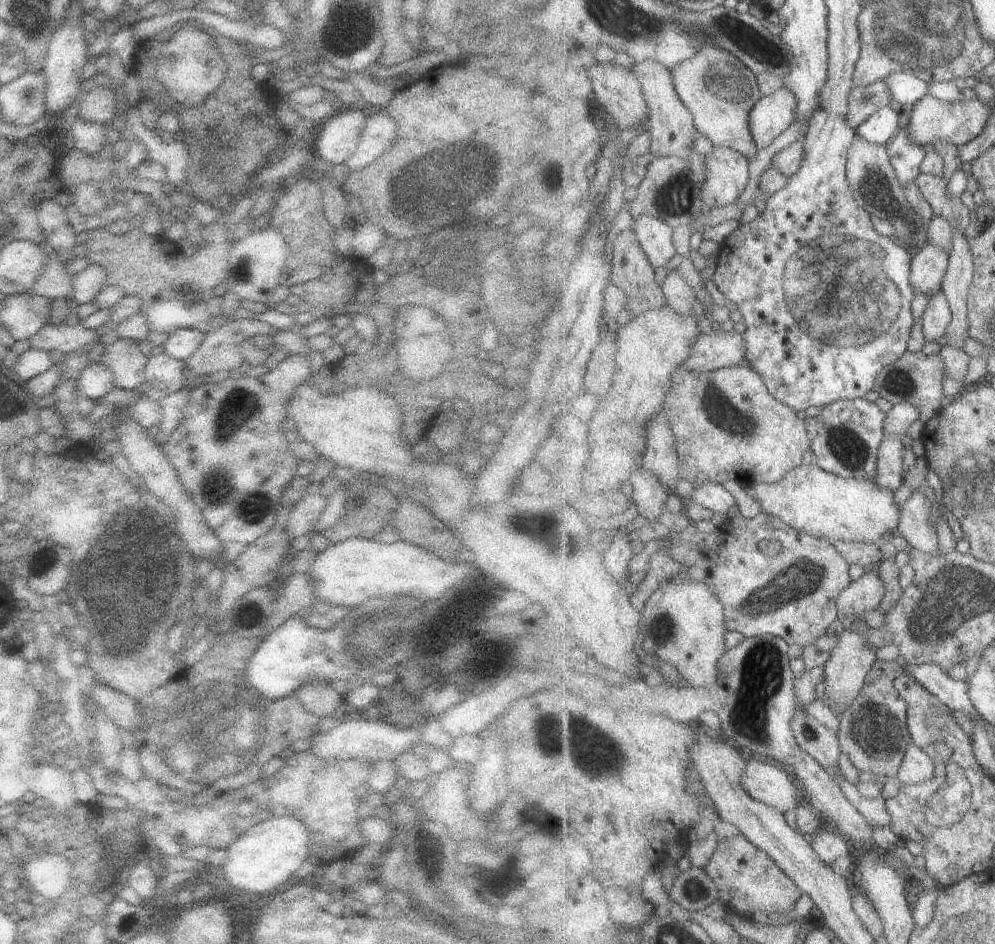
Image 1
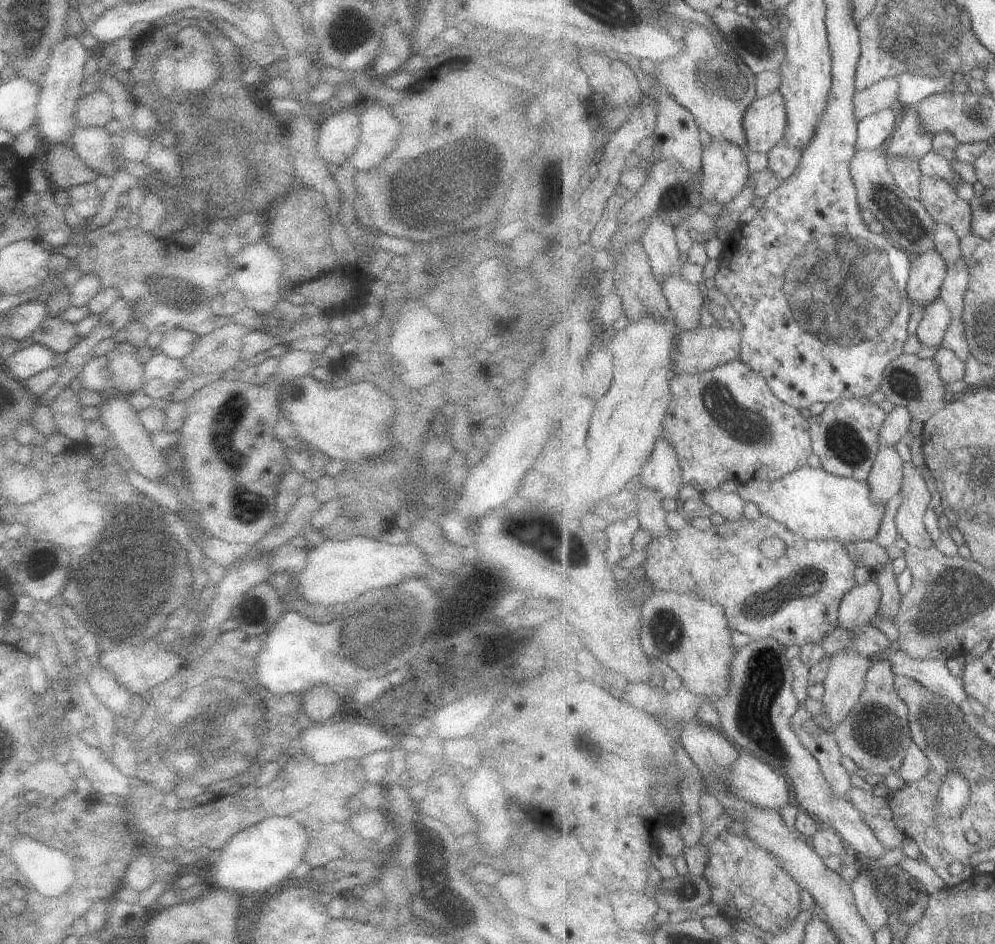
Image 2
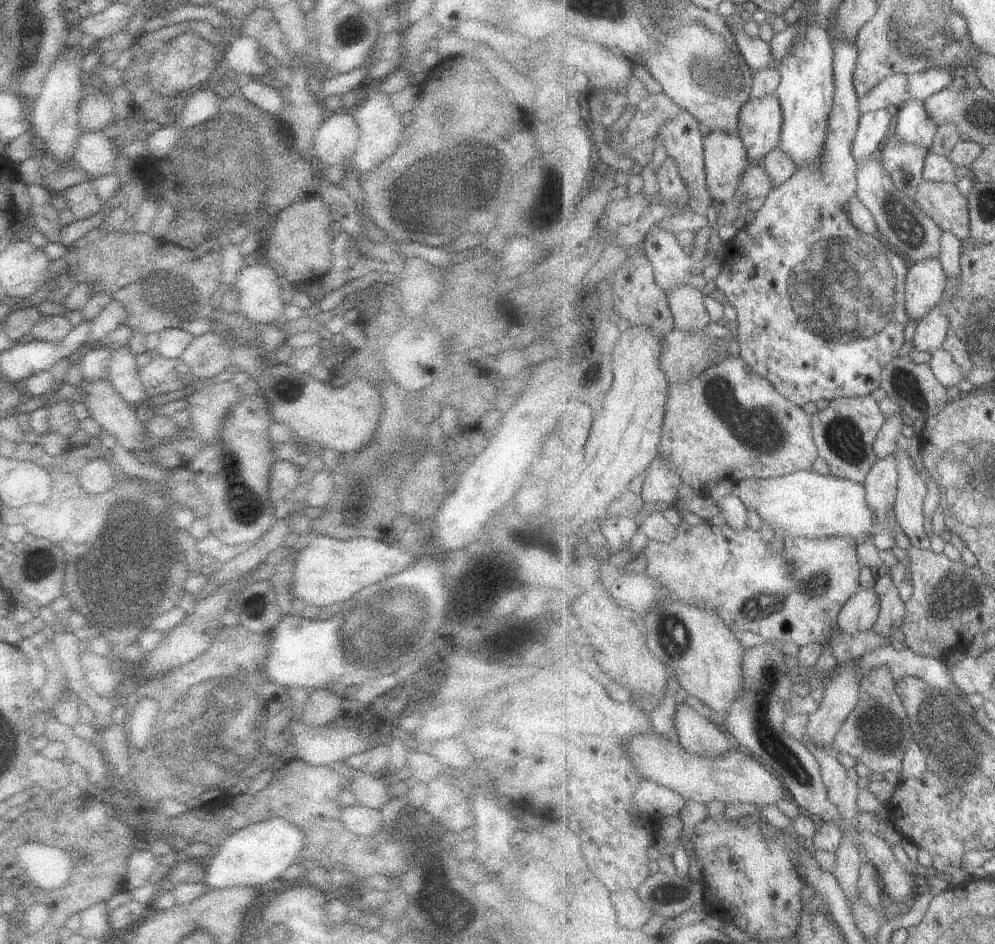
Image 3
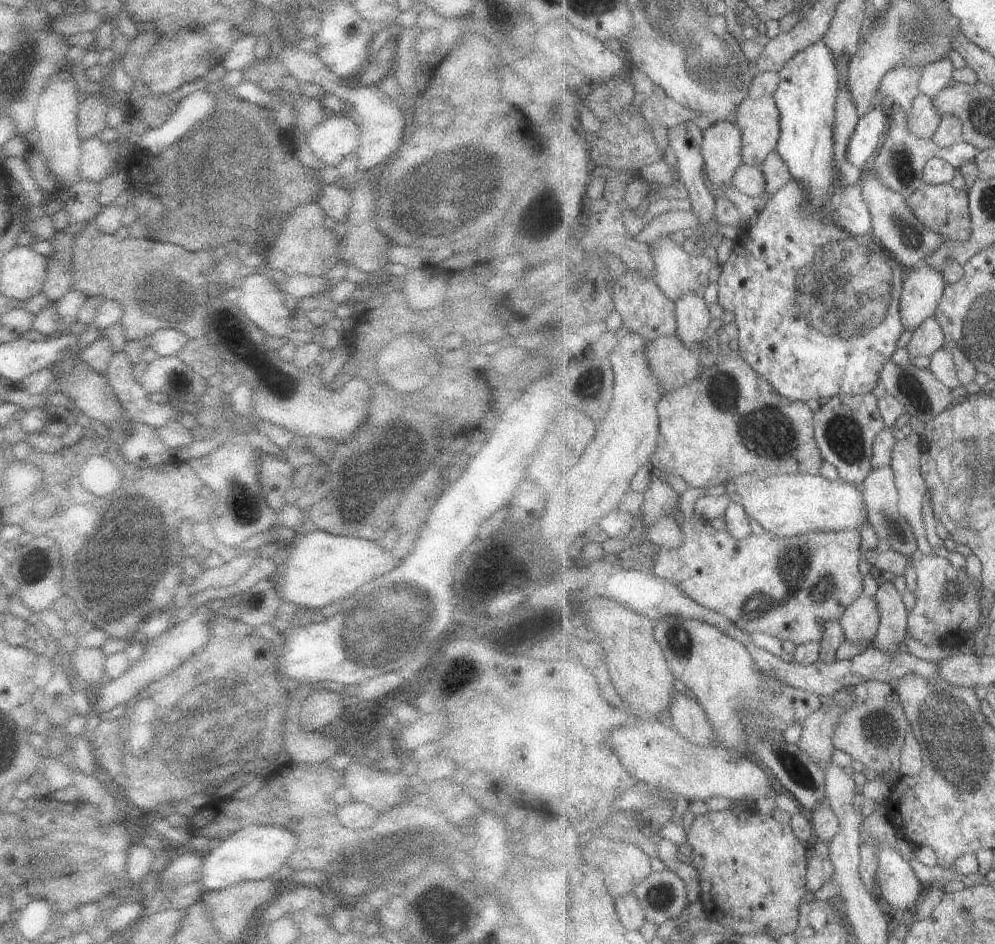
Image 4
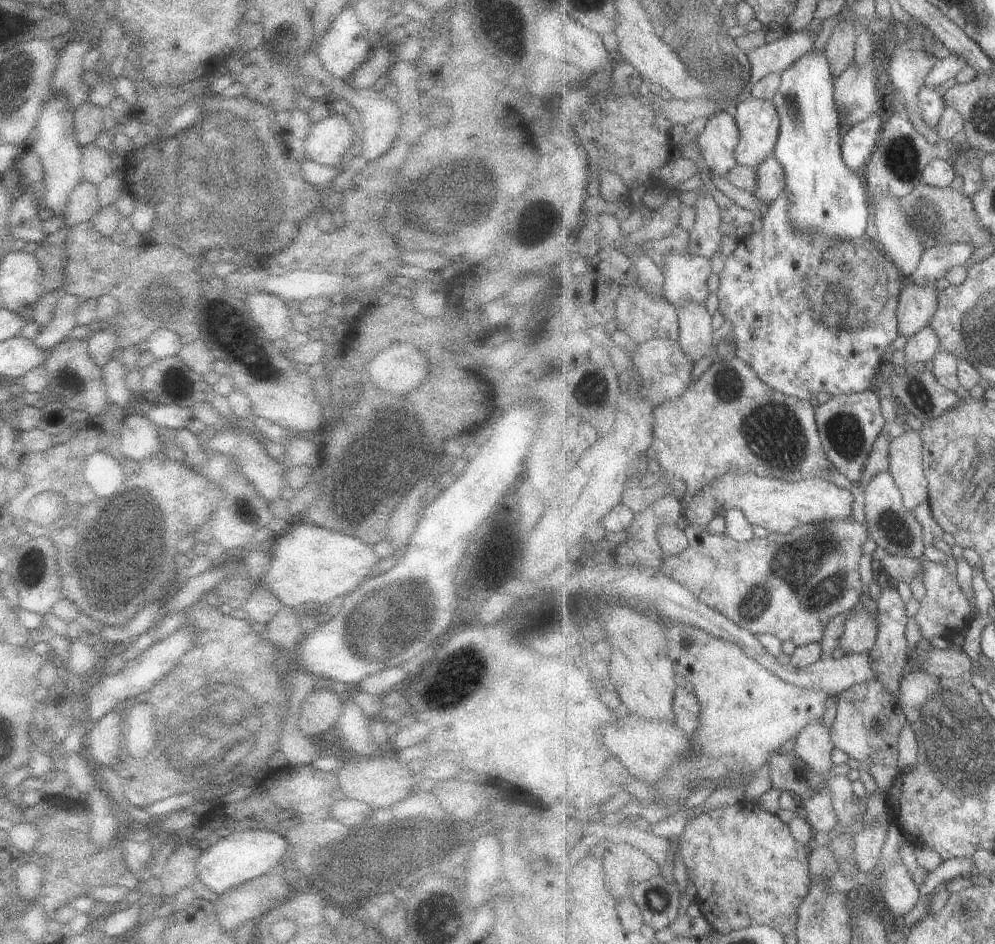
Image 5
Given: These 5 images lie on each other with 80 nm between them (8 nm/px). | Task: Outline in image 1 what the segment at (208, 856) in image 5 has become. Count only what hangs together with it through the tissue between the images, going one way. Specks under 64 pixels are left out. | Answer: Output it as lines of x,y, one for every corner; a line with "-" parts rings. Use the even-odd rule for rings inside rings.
293,816
267,818
241,834
241,838
237,838
233,846
227,848
221,867
214,870
221,879
239,892
245,892
249,896
266,896
281,890
281,884
287,878
291,879
295,870
307,858
307,846
309,834
305,826

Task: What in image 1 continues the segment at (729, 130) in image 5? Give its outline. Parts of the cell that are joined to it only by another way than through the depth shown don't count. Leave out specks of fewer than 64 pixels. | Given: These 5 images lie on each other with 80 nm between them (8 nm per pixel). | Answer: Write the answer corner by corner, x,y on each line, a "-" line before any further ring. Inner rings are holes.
714,147
705,158
706,177
701,185
701,198
706,209
737,203
749,184
748,158
741,151
727,147

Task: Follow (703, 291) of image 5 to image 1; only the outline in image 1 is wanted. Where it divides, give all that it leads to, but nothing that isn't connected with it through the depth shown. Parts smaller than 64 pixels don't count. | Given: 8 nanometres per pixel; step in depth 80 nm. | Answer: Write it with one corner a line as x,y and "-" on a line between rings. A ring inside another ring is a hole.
641,215
629,223
653,268
665,268
665,264
678,253
674,245
674,227
651,215

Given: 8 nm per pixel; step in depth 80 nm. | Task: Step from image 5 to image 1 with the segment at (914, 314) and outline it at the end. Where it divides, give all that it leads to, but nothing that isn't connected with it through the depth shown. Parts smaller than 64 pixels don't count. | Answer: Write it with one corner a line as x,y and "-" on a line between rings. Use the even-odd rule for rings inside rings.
931,243
914,251
912,257
912,287
916,294
929,298
942,287
950,259
950,252

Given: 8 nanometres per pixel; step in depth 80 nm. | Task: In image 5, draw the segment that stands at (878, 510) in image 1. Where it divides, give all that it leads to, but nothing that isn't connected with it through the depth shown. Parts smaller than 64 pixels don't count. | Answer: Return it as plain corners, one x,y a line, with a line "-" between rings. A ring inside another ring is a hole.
729,474
716,476
685,505
689,523
705,525
731,509
742,510
749,522
766,528
771,533
787,534
793,528
809,522
838,521
851,517
855,488
839,487
821,478
805,478
799,482
785,482
777,478
761,478
757,474

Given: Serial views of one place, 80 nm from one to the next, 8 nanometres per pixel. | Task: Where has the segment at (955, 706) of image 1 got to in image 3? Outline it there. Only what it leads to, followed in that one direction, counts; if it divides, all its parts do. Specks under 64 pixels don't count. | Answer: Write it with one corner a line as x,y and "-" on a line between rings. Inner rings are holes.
887,644
880,649
872,650
858,659
860,675
867,676
872,670
887,667
895,680
903,677
915,677
928,682
933,688
941,691
963,693
954,686
948,667
944,660
935,657
918,655
914,650
905,648
895,650

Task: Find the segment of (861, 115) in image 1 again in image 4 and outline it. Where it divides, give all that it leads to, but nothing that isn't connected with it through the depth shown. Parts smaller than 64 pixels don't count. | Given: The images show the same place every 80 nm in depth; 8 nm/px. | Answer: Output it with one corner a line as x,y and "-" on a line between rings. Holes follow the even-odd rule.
899,64
899,68
889,70
879,86
879,92
875,96
873,108
887,107
888,99
901,105
904,111
913,106
913,100
920,96
919,78
924,72
924,66
905,66

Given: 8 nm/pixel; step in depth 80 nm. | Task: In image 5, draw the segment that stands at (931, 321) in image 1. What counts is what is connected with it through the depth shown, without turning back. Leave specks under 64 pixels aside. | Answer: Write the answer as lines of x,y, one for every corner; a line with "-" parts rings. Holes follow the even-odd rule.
929,324
907,340
904,346
905,360
911,368
921,367
923,362
933,360
939,350
940,338

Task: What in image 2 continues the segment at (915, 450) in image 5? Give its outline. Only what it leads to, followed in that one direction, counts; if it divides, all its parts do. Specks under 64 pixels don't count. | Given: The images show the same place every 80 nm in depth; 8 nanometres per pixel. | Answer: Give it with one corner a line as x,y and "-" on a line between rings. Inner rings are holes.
909,460
904,461
904,477
900,493
902,503
896,512
896,525
900,536
914,547
930,549
935,544
925,528
923,518
931,502
931,492
917,466

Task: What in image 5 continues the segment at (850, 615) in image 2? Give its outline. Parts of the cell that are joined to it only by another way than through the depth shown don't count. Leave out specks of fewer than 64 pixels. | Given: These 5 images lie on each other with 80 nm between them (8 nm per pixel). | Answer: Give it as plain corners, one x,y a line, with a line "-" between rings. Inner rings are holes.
861,603
857,604
851,612
852,617
845,622
839,647
848,654
872,652
876,646
879,630
877,614
869,614

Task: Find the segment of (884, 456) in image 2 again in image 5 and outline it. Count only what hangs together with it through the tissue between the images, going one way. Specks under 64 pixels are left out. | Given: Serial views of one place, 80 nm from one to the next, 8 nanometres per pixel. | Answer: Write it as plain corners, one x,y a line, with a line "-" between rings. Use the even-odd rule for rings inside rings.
889,471
880,472
865,488
865,517
870,538
885,549
887,553
911,557
923,558
926,548
924,543
924,528
915,518
915,515
906,507
901,489
897,486
893,475

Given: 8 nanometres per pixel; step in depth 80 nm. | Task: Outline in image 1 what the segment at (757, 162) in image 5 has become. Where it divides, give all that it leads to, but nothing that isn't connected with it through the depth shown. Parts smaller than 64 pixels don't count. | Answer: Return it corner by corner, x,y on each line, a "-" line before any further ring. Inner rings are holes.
785,86
760,98
749,119
753,140
759,150
771,146
778,136
788,130
796,119
798,104
793,91

